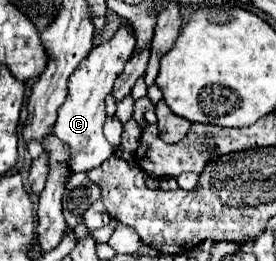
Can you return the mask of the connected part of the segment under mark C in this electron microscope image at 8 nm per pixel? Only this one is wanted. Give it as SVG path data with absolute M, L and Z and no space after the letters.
M122 26L114 40L108 40L102 46L96 46L90 56L78 66L74 76L68 80L68 96L64 104L58 108L58 118L54 124L54 134L68 146L70 158L68 158L68 172L88 172L92 168L98 168L106 158L112 156L112 144L104 138L102 126L104 126L104 98L112 92L112 84L122 74L122 68L126 60L132 56L136 48L134 36Z

